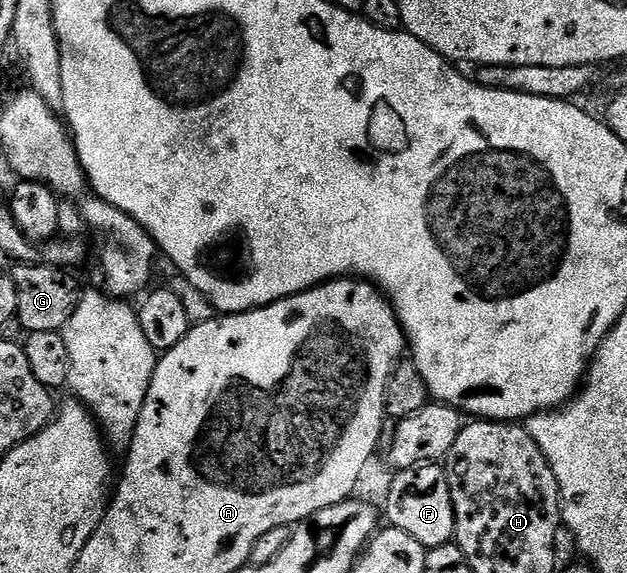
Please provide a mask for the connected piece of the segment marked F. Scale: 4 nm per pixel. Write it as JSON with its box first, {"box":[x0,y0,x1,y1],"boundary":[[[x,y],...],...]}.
{"box":[384,463,454,549],"boundary":[[[427,463],[424,465],[417,465],[411,469],[399,469],[393,474],[395,477],[390,481],[390,490],[386,493],[386,513],[384,509],[384,517],[386,517],[393,528],[399,529],[400,531],[408,531],[408,535],[412,535],[412,539],[416,539],[416,543],[420,543],[426,549],[435,549],[441,545],[449,545],[454,540],[454,508],[452,507],[452,495],[448,491],[448,479],[446,478],[446,470],[441,464],[438,463]]]}

